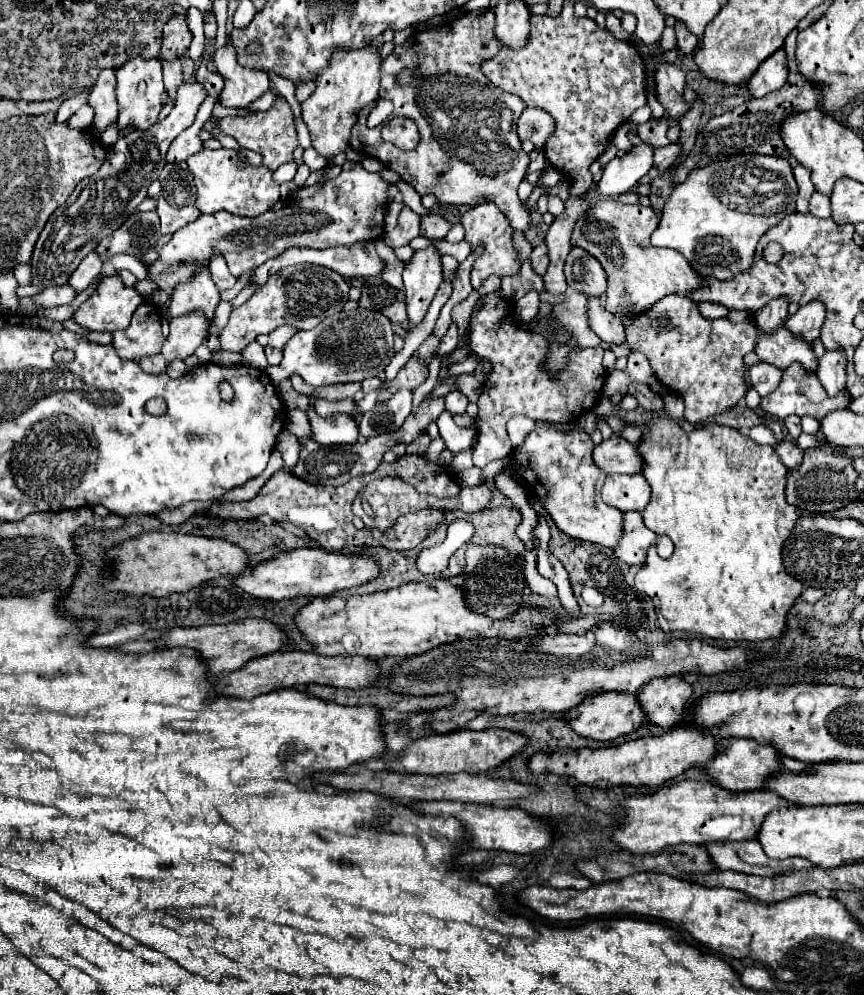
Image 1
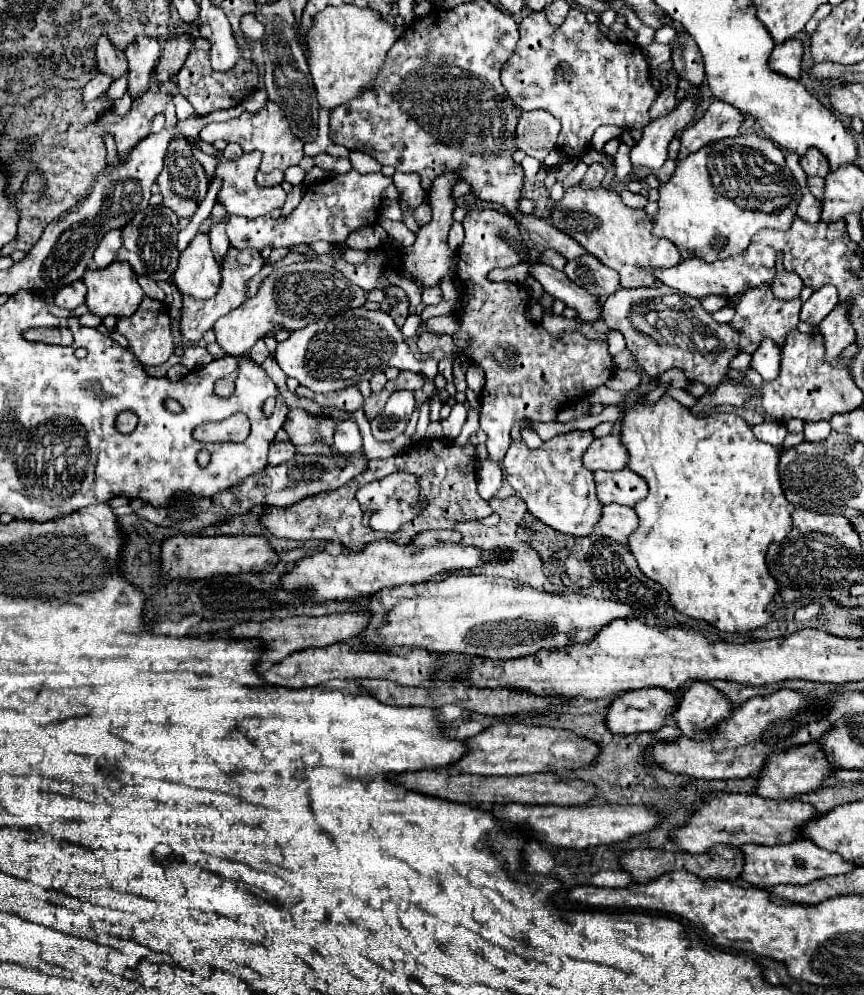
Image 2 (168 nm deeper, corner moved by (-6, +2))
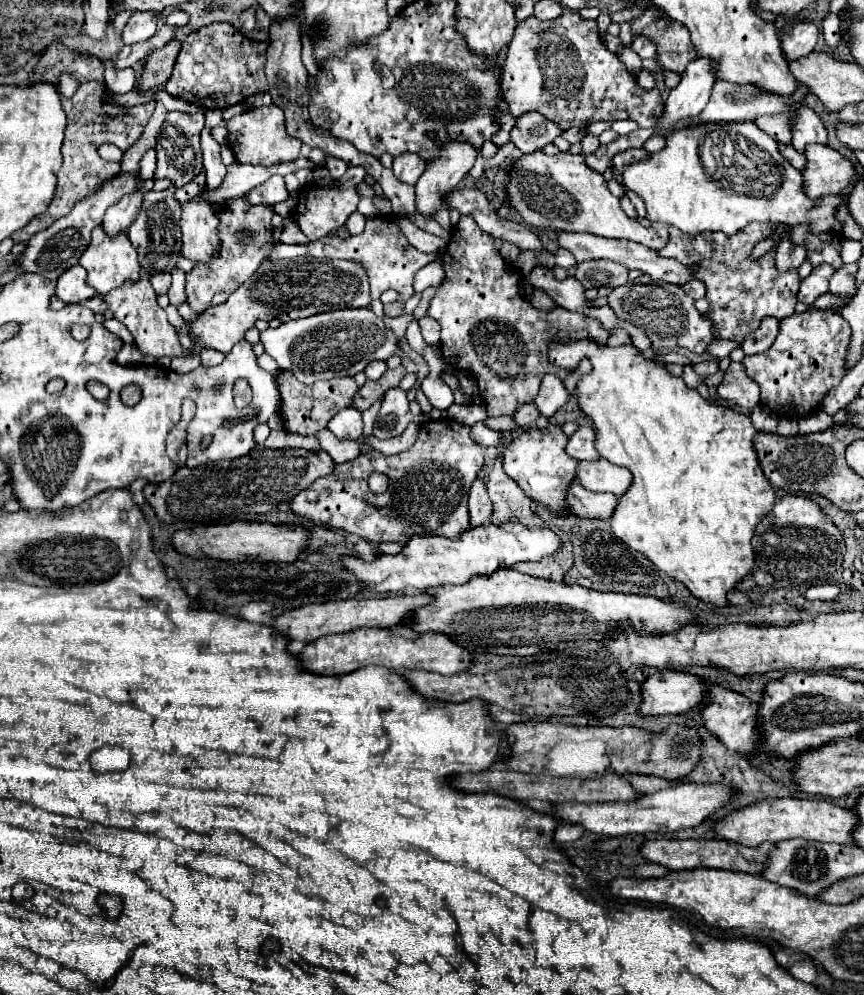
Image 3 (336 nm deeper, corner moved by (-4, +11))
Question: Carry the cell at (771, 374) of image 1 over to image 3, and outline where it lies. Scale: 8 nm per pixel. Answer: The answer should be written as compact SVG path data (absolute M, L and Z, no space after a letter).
M765 318L765 320L761 322L759 330L755 330L753 334L749 334L749 336L743 340L743 344L741 344L743 352L745 352L747 356L767 352L767 350L771 348L771 344L775 342L775 338L777 338L777 330L779 330L779 320L775 320L775 318Z

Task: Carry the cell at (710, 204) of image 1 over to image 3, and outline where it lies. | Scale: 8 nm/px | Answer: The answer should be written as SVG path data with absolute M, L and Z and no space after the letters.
M711 122L707 126L701 128L683 128L683 130L675 130L667 134L667 146L661 152L655 152L649 156L649 160L645 162L633 162L623 170L623 184L627 190L633 190L635 194L639 194L647 206L647 218L651 222L663 222L667 226L675 226L691 236L697 236L701 232L723 232L723 234L737 234L739 230L743 230L747 224L751 222L773 222L773 224L787 224L787 226L795 226L795 224L811 224L811 230L815 230L817 234L821 230L837 230L837 234L841 234L841 224L835 220L835 208L841 204L843 196L825 196L821 200L811 200L803 192L803 176L799 170L795 170L781 154L779 150L779 142L775 138L771 138L769 134L765 134L755 122Z

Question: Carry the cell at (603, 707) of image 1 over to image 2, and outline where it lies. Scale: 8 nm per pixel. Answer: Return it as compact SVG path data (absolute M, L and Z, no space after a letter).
M637 689L619 695L607 713L607 727L613 733L629 735L641 731L659 731L681 701L681 689Z

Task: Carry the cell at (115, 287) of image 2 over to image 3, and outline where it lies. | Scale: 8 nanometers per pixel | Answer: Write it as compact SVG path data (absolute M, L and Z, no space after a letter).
M95 228L95 234L91 236L91 246L85 250L79 264L87 270L87 284L95 288L97 294L105 296L109 290L123 286L125 282L137 282L141 278L141 266L137 262L137 250L133 244L125 238L125 234L119 234L119 238L107 238L103 234L103 228Z

